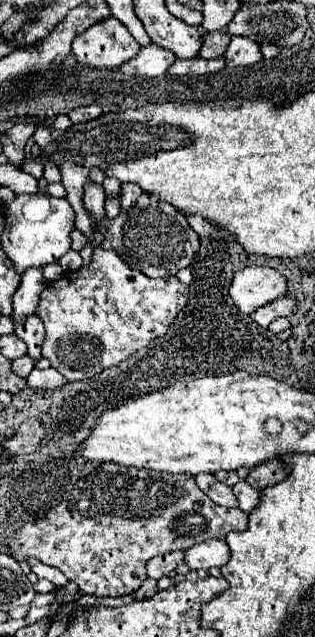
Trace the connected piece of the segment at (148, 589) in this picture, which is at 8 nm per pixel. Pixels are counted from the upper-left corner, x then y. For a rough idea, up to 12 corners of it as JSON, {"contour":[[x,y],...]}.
{"contour":[[146,579],[134,593],[138,601],[156,595],[156,581]]}

